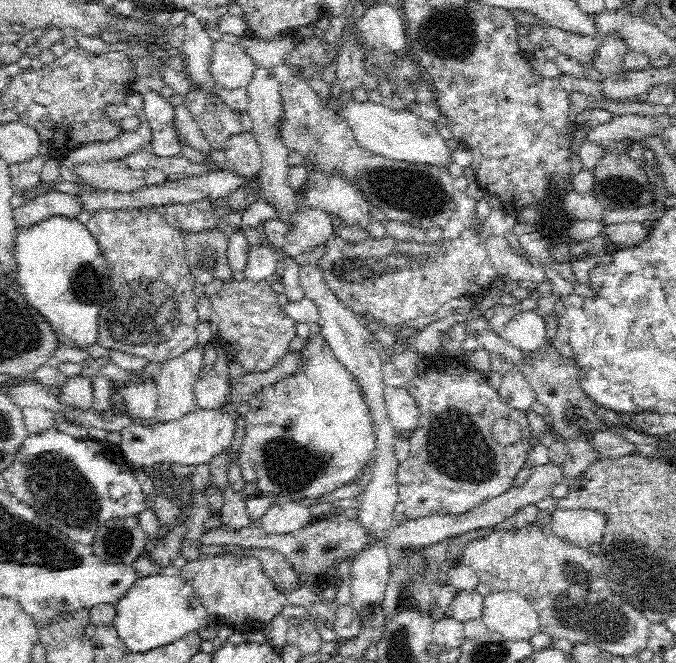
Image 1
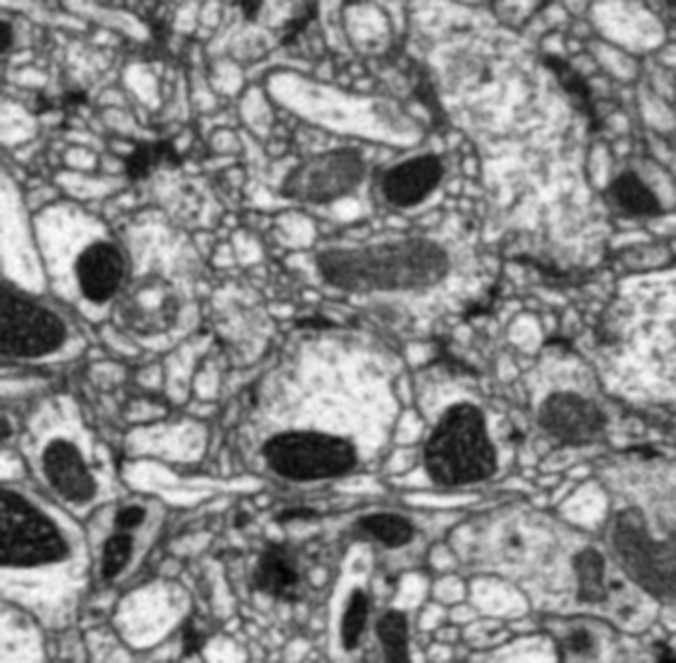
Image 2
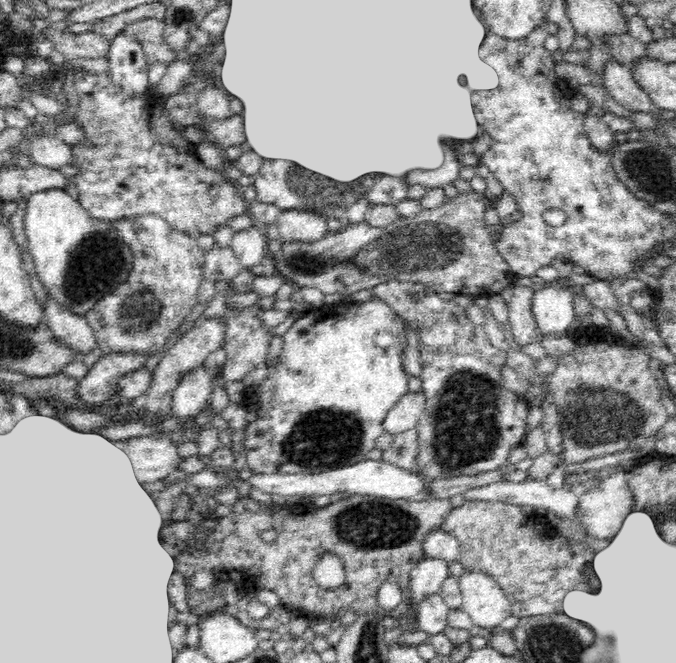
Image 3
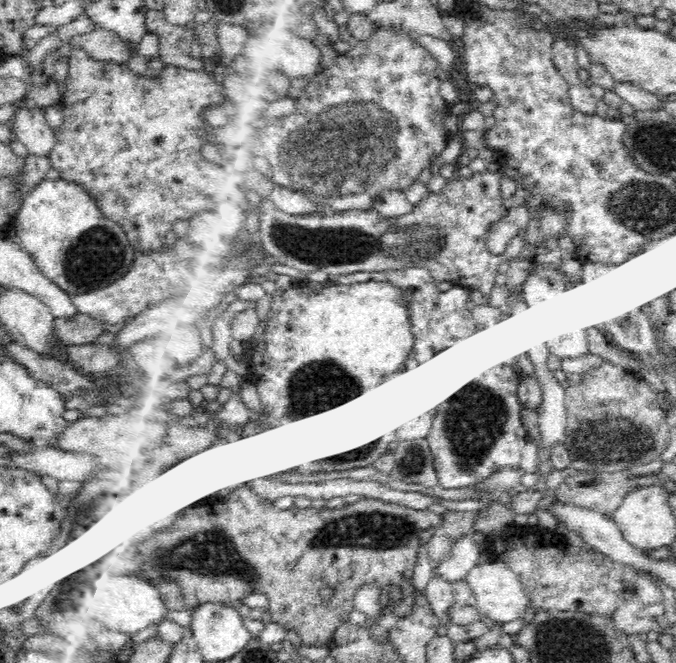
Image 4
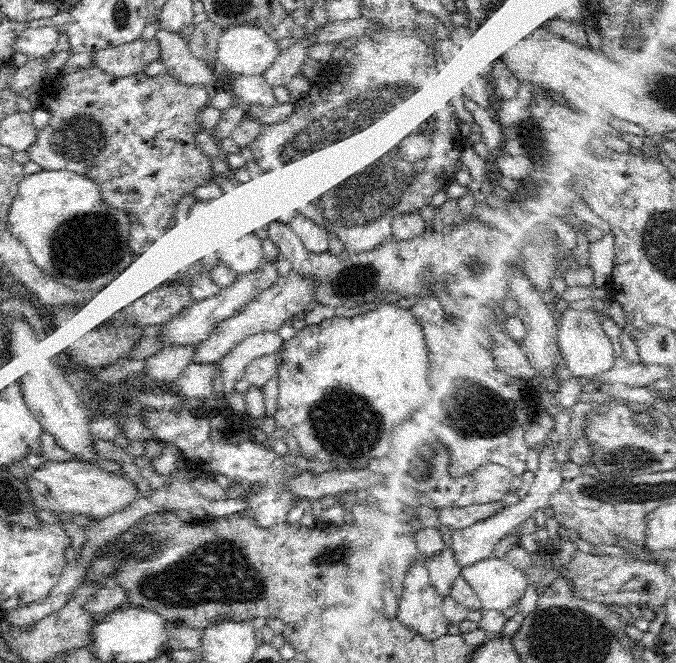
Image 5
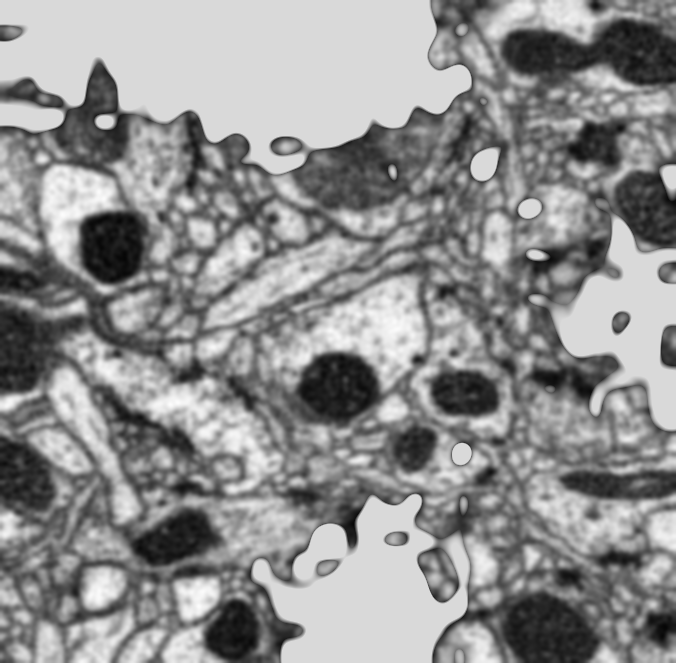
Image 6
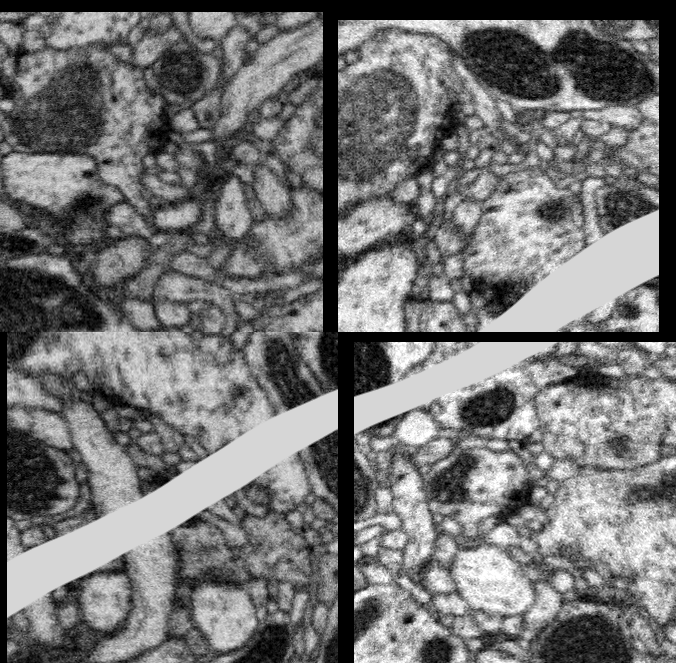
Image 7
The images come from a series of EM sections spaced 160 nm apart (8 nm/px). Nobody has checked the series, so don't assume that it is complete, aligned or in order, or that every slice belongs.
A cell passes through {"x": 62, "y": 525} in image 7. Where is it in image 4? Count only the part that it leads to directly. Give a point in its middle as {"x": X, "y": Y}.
{"x": 219, "y": 552}

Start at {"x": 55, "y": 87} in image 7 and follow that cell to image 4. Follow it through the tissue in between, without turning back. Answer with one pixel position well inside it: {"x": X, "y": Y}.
{"x": 133, "y": 144}

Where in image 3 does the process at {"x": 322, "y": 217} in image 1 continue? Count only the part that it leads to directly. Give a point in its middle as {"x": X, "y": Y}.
{"x": 299, "y": 227}

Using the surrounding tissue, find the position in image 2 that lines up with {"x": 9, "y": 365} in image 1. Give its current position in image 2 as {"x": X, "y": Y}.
{"x": 25, "y": 361}

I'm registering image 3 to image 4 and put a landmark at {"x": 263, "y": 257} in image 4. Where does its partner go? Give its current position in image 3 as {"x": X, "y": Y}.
{"x": 270, "y": 282}

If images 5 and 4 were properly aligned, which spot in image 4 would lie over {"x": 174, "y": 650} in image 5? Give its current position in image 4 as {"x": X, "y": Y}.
{"x": 160, "y": 620}

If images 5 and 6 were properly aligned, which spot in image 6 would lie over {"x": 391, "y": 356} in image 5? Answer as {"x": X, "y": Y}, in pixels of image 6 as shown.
{"x": 384, "y": 340}

